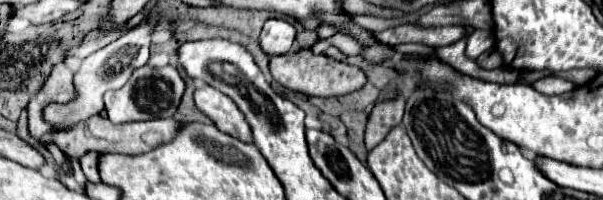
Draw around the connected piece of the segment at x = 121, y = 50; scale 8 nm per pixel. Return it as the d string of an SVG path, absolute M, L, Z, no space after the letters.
M154 20L134 28L130 32L126 32L116 42L112 42L112 44L100 48L98 52L90 54L88 58L84 58L80 68L78 68L78 72L74 74L76 96L70 102L66 102L66 104L52 102L52 104L44 106L42 116L46 118L46 122L50 122L50 126L54 126L54 130L66 130L66 128L74 126L74 122L82 122L84 118L92 118L94 114L100 114L104 110L104 102L102 102L104 92L122 88L130 80L130 74L134 72L134 68L144 66L148 62L152 26L154 26Z

